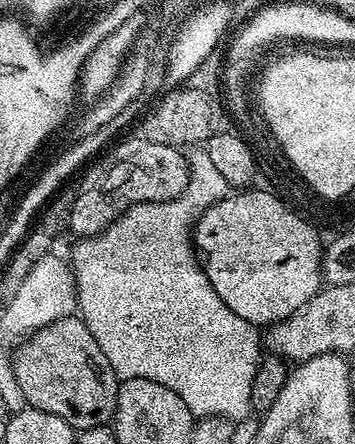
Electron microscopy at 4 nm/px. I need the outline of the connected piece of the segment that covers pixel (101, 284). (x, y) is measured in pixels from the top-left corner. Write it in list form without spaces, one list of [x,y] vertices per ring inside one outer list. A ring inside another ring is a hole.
[[[196,151],[188,157],[188,186],[186,191],[174,201],[142,201],[138,205],[131,205],[125,213],[114,222],[107,225],[103,233],[95,233],[93,237],[79,238],[72,249],[70,264],[73,275],[76,277],[78,316],[90,327],[90,335],[98,339],[98,347],[102,347],[102,355],[110,359],[110,367],[114,367],[116,376],[121,381],[126,379],[154,379],[154,383],[162,383],[162,387],[170,387],[190,407],[193,418],[223,417],[227,419],[244,419],[249,416],[252,403],[252,388],[254,387],[254,375],[258,371],[262,360],[262,333],[257,326],[252,325],[242,315],[234,315],[222,299],[218,299],[218,291],[210,283],[210,279],[204,273],[203,264],[194,252],[193,233],[197,219],[208,210],[211,205],[218,203],[222,198],[229,196],[230,186],[226,179],[215,169],[214,163],[210,163],[210,155],[207,151]]]

